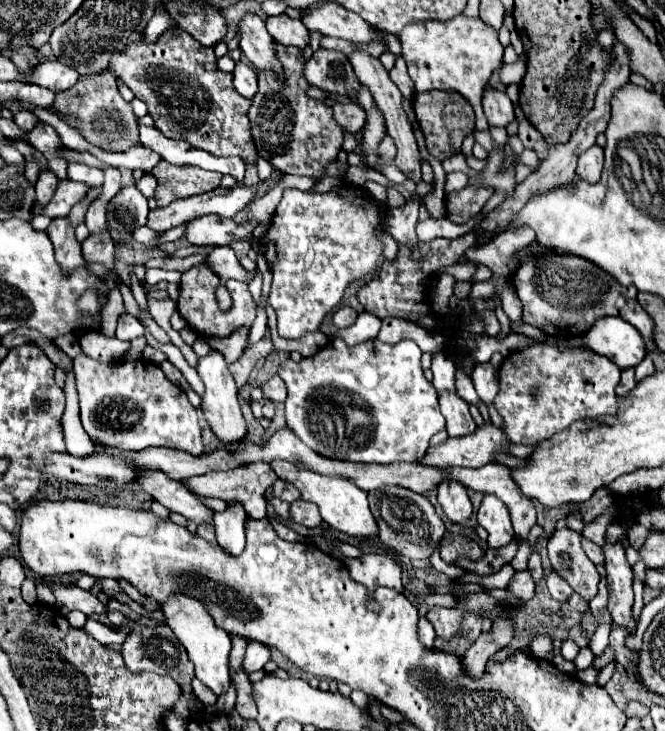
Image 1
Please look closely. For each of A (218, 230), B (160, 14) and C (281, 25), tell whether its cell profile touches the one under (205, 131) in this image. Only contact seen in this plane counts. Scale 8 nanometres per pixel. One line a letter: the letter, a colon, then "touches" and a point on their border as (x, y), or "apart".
A: apart
B: touches (159, 36)
C: apart

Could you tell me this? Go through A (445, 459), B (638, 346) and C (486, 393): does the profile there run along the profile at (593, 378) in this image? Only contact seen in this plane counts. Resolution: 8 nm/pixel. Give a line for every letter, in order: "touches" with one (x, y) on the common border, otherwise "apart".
A: touches (504, 434)
B: touches (584, 348)
C: touches (498, 385)

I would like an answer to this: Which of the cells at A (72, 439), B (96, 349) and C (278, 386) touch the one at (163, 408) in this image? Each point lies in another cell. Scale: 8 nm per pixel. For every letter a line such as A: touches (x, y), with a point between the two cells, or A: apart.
A: touches (79, 409)
B: touches (101, 360)
C: apart

